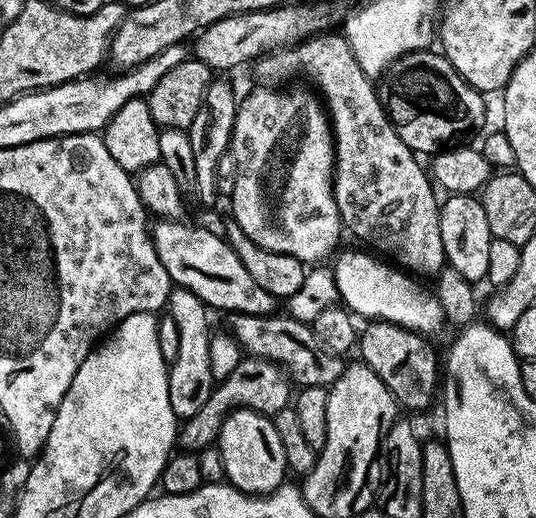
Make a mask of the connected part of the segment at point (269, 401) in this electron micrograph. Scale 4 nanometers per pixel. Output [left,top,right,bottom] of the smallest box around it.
[178,354,294,453]

